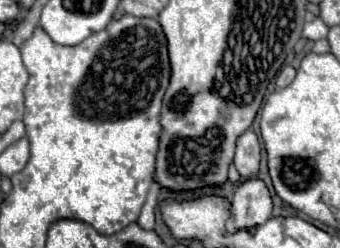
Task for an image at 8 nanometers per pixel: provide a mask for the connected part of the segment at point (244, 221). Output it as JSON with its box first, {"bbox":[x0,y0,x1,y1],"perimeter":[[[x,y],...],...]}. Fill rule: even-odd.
{"bbox":[226,178,272,232],"perimeter":[[[250,178],[242,182],[230,204],[230,218],[226,224],[226,232],[250,230],[256,232],[260,224],[264,224],[272,214],[272,198],[266,184],[258,178]]]}

